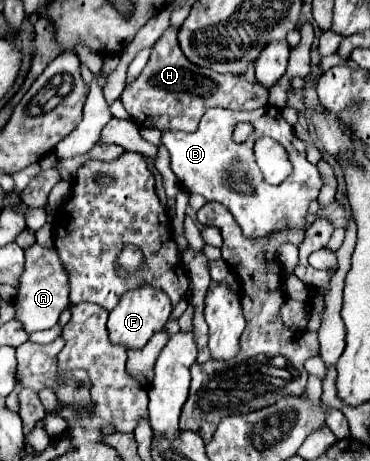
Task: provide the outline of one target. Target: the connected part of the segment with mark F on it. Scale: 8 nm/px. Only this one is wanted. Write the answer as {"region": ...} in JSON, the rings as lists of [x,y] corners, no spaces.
{"region":[[[136,288],[132,292],[126,292],[118,306],[110,312],[110,318],[108,318],[108,338],[112,344],[118,344],[118,346],[124,346],[126,350],[138,350],[138,348],[144,348],[148,344],[148,340],[164,330],[164,324],[168,320],[172,312],[172,306],[170,306],[170,300],[168,296],[164,296],[164,292],[156,292],[156,288]]]}

